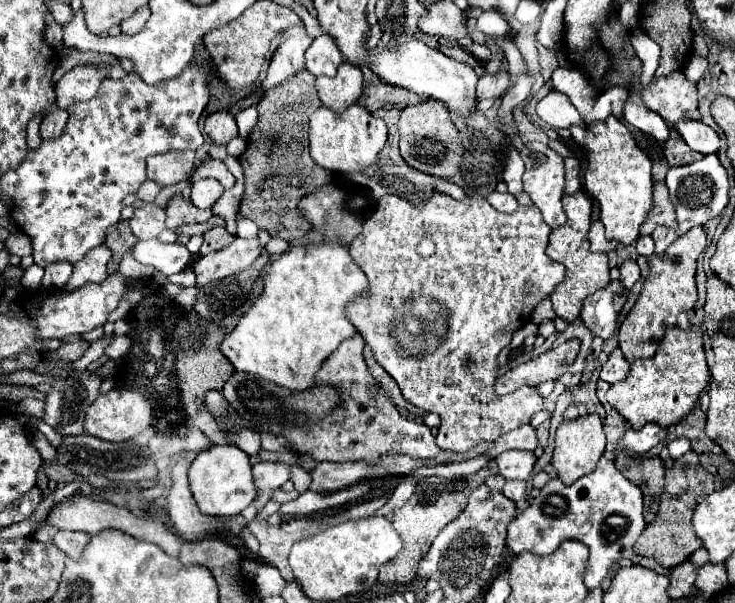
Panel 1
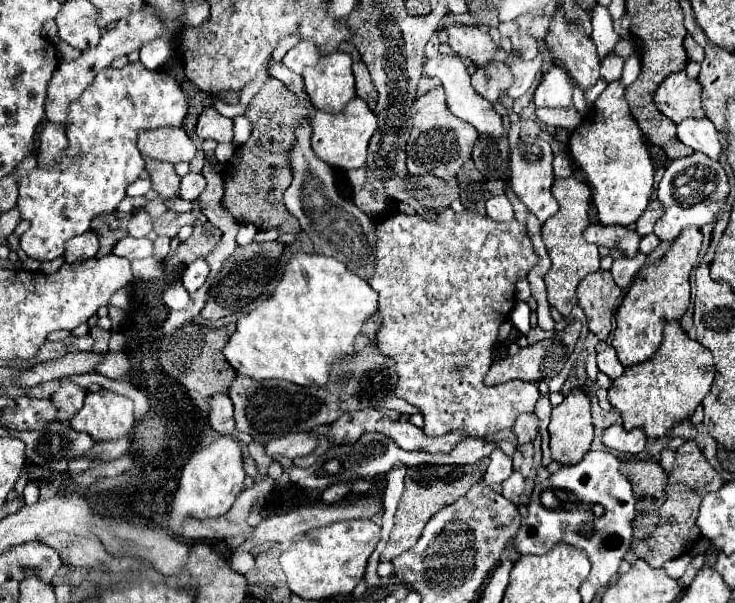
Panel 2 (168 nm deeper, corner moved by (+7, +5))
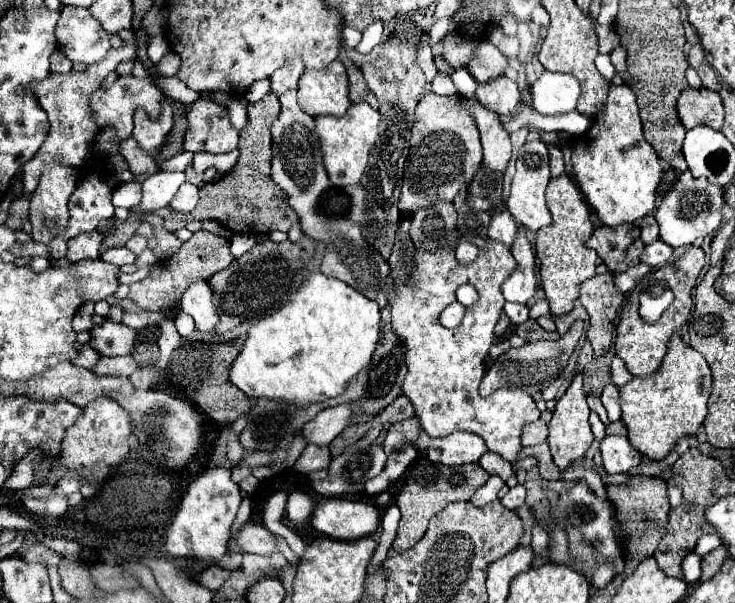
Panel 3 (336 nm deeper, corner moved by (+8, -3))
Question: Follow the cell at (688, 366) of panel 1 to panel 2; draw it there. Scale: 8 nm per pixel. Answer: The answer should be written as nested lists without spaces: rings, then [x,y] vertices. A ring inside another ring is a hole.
[[[668,322],[664,328],[664,340],[660,350],[646,362],[628,366],[620,378],[616,378],[608,390],[610,404],[622,414],[624,428],[640,428],[654,440],[668,434],[668,430],[690,418],[696,406],[708,394],[714,382],[714,360],[712,354],[700,346],[700,342],[686,336],[680,324]]]

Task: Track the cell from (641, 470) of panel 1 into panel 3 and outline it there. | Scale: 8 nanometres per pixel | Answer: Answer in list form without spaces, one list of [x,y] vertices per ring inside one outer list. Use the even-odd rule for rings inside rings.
[[[631,476],[629,482],[625,484],[611,484],[607,486],[607,498],[617,506],[617,520],[621,526],[621,534],[625,536],[625,544],[623,544],[623,556],[625,556],[625,570],[621,574],[621,578],[625,580],[627,576],[631,576],[635,572],[635,568],[649,558],[661,538],[667,532],[667,512],[669,512],[669,500],[667,500],[667,484],[661,478],[653,478],[653,476]]]

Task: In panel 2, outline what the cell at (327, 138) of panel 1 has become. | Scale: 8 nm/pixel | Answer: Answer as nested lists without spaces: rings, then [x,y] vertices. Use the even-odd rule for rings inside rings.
[[[352,98],[346,104],[346,108],[338,114],[320,110],[312,116],[312,150],[320,160],[328,162],[330,166],[336,166],[342,170],[362,168],[366,162],[368,142],[376,132],[376,128],[378,128],[378,118],[372,114],[368,104],[362,98]]]

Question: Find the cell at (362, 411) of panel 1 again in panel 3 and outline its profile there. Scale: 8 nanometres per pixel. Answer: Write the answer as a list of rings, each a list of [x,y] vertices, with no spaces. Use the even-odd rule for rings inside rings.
[[[423,430],[413,444],[419,452],[427,452],[431,462],[445,466],[461,466],[477,462],[485,452],[485,442],[473,432],[453,432],[443,438],[431,438]]]

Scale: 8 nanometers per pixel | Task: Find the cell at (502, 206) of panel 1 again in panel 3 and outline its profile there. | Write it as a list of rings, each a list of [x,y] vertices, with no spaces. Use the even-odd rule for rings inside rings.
[[[501,210],[501,212],[493,214],[491,224],[489,224],[489,238],[499,240],[505,246],[511,246],[515,232],[517,232],[517,222],[507,210]]]

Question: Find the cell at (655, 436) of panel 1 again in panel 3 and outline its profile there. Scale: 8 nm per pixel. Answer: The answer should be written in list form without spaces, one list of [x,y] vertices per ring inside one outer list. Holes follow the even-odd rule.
[[[605,436],[601,440],[601,456],[607,474],[621,474],[641,462],[641,454],[629,444],[627,436]]]

